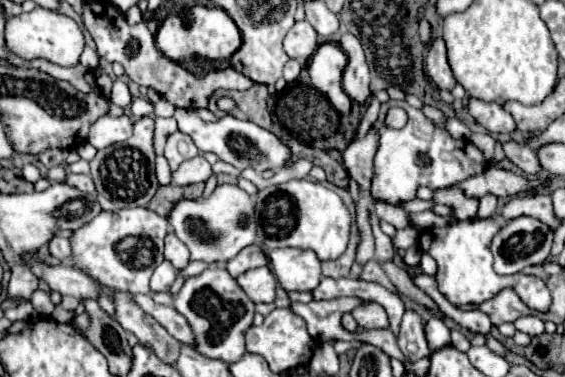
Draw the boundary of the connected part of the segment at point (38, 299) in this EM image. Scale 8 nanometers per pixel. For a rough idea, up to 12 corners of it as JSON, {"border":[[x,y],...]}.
{"border":[[41,289],[33,293],[31,305],[39,315],[51,317],[55,305]]}

